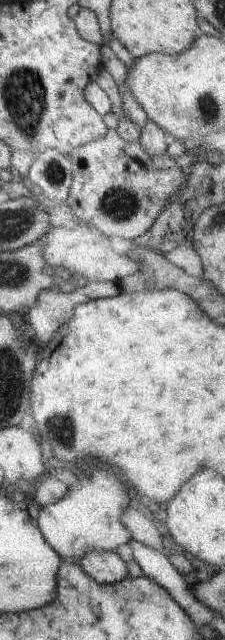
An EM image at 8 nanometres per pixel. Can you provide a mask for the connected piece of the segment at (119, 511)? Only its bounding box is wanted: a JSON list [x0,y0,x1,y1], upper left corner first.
[38,468,133,560]

